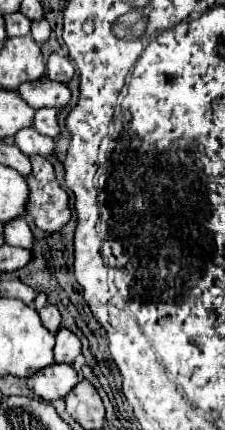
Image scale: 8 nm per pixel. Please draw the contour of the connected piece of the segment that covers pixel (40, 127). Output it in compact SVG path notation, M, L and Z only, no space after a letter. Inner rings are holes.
M37 109L35 119L33 119L33 127L35 127L41 135L49 135L49 137L57 139L57 135L59 135L57 111L55 111L55 109Z

